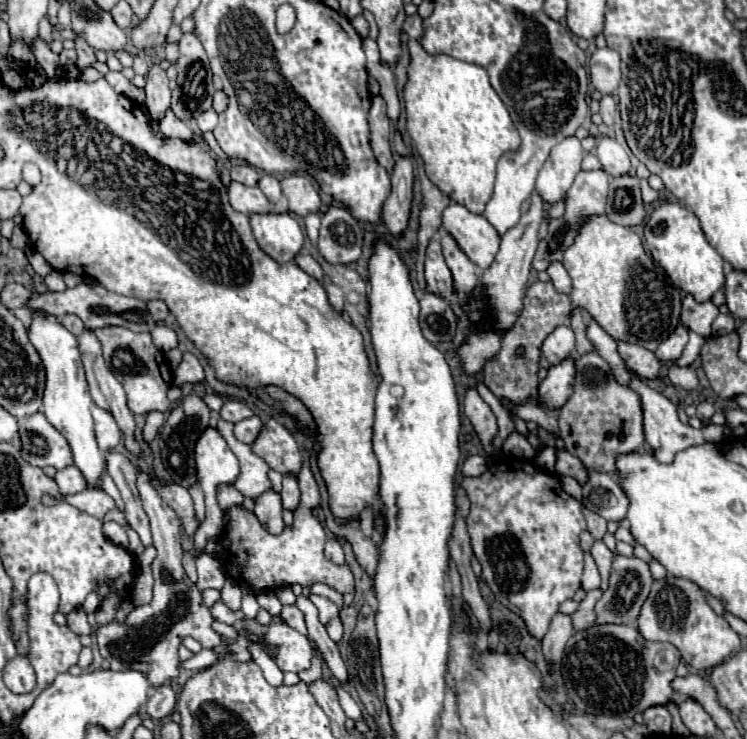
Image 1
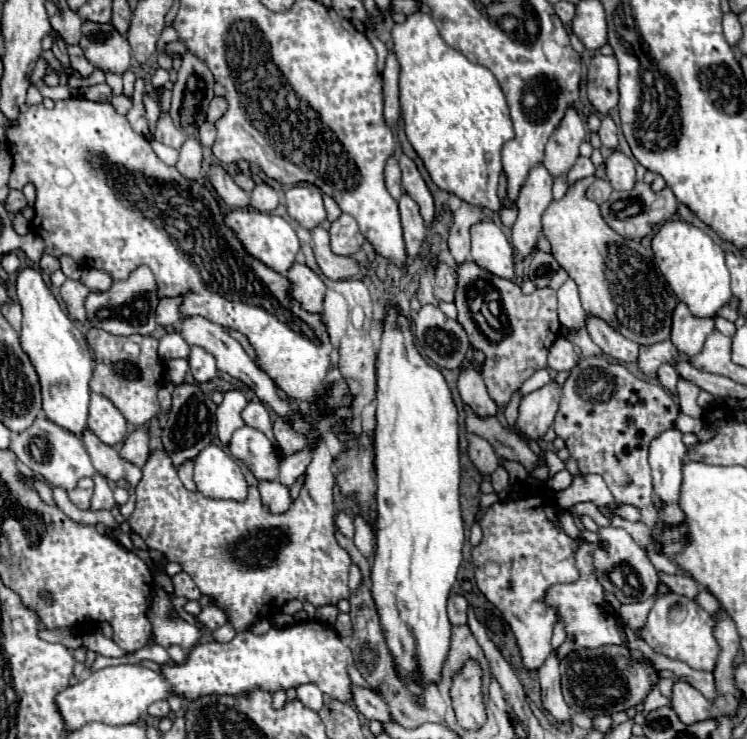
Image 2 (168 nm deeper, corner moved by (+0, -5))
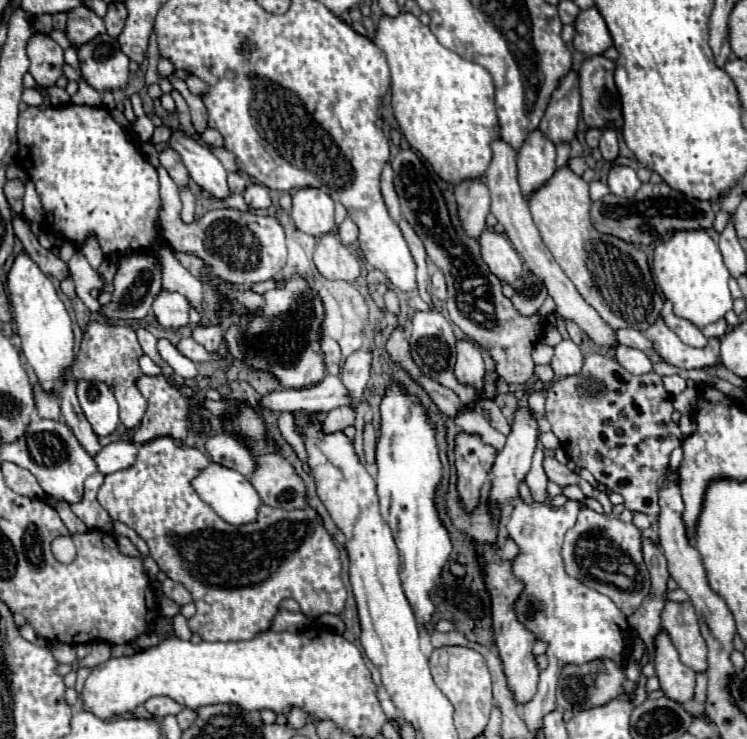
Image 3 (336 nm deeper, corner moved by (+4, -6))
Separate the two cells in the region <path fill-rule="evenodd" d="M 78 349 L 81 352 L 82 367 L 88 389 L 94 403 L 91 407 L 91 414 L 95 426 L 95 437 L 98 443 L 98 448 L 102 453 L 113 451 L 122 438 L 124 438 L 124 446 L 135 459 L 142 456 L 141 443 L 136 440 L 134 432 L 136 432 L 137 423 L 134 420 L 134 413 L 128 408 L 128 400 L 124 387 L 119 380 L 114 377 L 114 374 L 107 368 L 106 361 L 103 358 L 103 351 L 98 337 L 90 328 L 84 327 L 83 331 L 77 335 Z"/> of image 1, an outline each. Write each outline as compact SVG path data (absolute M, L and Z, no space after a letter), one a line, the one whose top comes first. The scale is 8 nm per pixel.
M84 327L83 331L77 335L77 339L86 383L88 384L88 389L94 405L112 414L120 433L123 434L126 450L128 450L135 459L139 459L142 456L141 443L136 440L136 436L134 436L137 423L136 420L134 420L135 414L132 413L127 406L128 400L124 387L120 384L119 380L114 377L114 374L112 374L110 369L107 368L106 361L104 361L103 358L101 343L99 343L98 337L95 336L94 331Z
M98 406L91 407L91 414L95 426L95 437L98 448L102 453L113 451L123 438L114 417L106 410L102 410Z

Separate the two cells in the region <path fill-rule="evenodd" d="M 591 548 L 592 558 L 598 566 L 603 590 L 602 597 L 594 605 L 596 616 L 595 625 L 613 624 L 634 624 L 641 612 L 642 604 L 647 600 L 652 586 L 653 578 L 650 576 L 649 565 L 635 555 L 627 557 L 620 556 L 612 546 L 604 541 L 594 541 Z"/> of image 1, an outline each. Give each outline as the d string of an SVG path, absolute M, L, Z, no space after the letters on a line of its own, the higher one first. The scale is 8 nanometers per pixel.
M594 541L593 544L591 554L592 558L596 561L595 564L598 566L600 576L602 576L602 584L600 584L600 586L601 590L604 591L608 587L613 562L619 554L612 548L612 546L604 543L604 541Z
M635 555L617 556L613 562L609 583L602 597L594 605L596 616L595 625L613 624L634 624L641 612L642 604L647 600L652 586L653 578L650 576L649 565Z

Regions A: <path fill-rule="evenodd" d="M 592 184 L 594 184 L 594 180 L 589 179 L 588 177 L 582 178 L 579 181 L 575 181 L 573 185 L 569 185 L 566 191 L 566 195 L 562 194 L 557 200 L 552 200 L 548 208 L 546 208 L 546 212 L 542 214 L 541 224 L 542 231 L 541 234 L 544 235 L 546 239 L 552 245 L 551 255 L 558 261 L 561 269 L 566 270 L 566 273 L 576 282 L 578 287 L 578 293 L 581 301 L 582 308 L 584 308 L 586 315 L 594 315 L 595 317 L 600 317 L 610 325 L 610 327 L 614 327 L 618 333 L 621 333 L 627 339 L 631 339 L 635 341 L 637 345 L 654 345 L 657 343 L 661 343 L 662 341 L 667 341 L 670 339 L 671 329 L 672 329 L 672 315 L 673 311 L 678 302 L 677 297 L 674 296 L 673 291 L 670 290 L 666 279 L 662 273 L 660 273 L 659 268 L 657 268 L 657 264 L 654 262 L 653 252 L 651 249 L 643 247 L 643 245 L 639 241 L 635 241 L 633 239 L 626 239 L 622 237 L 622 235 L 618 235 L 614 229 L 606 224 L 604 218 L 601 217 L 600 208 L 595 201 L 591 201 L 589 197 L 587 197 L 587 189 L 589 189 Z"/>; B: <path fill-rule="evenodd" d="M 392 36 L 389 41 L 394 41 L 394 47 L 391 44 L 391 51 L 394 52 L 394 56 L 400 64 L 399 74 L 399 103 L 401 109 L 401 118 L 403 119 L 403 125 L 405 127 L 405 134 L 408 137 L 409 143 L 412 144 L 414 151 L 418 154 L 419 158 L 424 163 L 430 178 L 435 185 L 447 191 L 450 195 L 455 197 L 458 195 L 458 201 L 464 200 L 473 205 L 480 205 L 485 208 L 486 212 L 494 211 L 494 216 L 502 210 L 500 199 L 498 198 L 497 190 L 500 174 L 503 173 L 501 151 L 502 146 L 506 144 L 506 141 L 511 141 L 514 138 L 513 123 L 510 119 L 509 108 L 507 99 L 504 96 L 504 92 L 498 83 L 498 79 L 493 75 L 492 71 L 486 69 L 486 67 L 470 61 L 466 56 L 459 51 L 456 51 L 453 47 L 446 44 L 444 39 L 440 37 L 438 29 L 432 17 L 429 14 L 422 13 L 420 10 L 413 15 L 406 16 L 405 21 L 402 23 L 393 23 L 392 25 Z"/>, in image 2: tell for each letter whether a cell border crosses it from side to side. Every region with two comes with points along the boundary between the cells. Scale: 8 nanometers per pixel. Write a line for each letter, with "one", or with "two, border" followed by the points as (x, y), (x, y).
A: one
B: one

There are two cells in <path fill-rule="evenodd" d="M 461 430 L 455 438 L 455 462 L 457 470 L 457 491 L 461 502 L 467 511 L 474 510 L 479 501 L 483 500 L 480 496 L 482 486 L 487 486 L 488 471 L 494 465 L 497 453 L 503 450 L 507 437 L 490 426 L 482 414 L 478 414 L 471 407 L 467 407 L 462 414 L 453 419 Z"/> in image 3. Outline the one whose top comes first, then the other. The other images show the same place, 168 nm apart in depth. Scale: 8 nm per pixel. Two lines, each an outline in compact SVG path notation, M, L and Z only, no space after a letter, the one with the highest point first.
M467 407L462 414L453 419L461 432L477 436L484 444L492 446L496 453L503 450L507 437L490 426L482 414L478 414L471 407Z
M459 432L455 438L455 462L457 491L467 511L474 510L479 501L482 486L487 486L488 471L494 465L496 451L477 436Z

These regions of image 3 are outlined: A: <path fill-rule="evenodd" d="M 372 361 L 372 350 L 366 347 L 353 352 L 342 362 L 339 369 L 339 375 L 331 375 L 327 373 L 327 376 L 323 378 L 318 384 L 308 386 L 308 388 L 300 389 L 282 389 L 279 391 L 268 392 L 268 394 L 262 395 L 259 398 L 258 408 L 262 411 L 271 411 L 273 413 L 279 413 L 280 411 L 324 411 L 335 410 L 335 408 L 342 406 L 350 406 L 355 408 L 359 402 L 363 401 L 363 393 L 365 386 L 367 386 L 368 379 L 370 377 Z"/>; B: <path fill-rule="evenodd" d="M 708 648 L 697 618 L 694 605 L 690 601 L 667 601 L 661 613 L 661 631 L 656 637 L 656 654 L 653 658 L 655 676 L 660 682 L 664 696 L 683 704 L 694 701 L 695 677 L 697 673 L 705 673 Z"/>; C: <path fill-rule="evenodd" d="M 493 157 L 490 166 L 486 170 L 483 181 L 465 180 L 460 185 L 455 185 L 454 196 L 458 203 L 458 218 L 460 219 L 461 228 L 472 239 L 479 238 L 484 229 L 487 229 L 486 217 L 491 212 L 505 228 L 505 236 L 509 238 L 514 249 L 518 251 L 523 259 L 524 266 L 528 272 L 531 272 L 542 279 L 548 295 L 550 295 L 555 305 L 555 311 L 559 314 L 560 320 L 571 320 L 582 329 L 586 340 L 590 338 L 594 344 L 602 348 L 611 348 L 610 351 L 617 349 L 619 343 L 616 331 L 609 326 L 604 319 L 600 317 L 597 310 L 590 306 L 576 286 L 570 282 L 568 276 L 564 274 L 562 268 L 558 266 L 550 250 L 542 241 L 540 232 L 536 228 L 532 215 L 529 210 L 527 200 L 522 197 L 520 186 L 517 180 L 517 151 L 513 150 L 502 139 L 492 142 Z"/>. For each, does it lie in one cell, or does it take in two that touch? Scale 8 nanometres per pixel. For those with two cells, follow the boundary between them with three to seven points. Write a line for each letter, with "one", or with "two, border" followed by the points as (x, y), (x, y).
A: two, border (339, 375), (339, 380), (350, 400), (348, 404)
B: two, border (661, 631), (671, 642), (678, 657), (696, 673)
C: two, border (484, 180), (490, 194), (490, 211)

